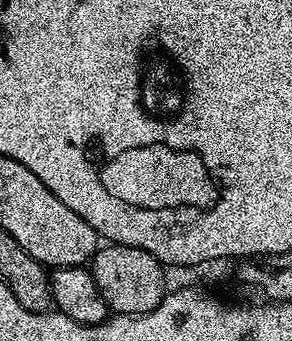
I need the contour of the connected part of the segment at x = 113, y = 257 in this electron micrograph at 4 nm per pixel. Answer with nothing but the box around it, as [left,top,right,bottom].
[91,243,167,316]

